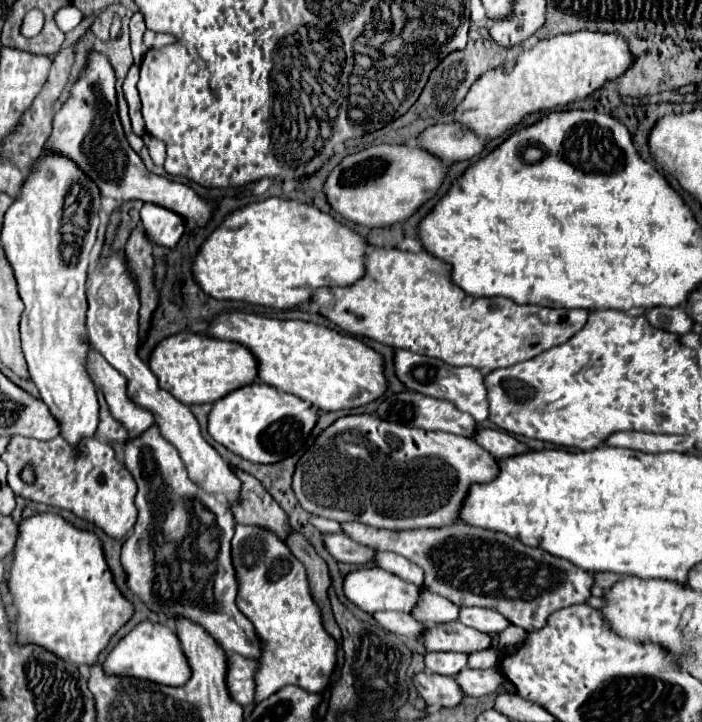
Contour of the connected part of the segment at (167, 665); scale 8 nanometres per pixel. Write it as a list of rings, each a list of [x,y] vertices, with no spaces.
[[[148,620],[140,622],[112,648],[106,662],[102,664],[102,670],[106,676],[128,676],[164,686],[182,686],[190,676],[190,668],[186,656],[182,654],[176,632],[160,622],[148,622]]]

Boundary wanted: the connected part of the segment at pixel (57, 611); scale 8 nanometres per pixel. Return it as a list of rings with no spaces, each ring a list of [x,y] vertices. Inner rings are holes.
[[[36,514],[18,522],[8,592],[18,612],[16,644],[40,646],[76,666],[92,666],[110,636],[132,616],[132,604],[116,588],[100,540],[92,532],[76,530],[58,514]]]

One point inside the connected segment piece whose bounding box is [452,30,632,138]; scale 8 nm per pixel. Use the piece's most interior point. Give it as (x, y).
(555, 71)

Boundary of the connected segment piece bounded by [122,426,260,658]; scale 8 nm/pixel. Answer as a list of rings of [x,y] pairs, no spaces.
[[[156,426],[140,436],[140,440],[130,440],[124,444],[122,450],[124,464],[138,484],[138,520],[122,544],[122,568],[126,572],[130,592],[138,596],[148,610],[164,612],[168,624],[176,618],[188,618],[190,622],[200,624],[224,648],[224,652],[234,652],[246,658],[260,656],[260,640],[256,640],[252,624],[248,624],[244,614],[236,608],[236,576],[230,560],[230,540],[236,526],[232,512],[218,502],[218,498],[206,494],[188,478],[178,452],[162,440]]]

